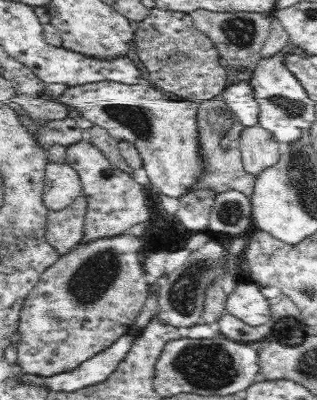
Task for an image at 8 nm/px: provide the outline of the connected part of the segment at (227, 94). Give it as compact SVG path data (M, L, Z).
M252 68L243 70L241 80L227 85L221 92L221 100L232 110L236 121L247 128L258 124L261 105L251 88L249 77L251 75Z

